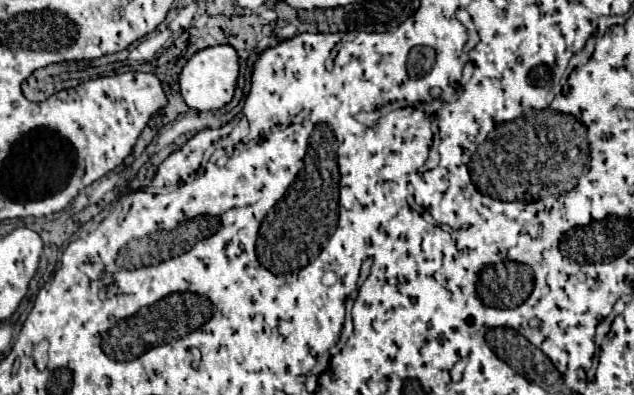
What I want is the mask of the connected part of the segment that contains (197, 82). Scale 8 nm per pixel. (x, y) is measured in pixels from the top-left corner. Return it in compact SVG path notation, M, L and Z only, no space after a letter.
M210 46L196 52L180 72L180 92L184 102L194 110L218 110L226 106L236 88L238 56L232 46Z

